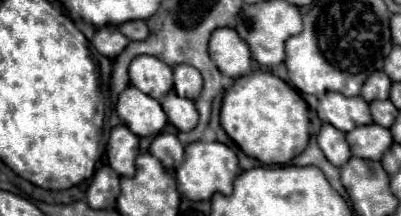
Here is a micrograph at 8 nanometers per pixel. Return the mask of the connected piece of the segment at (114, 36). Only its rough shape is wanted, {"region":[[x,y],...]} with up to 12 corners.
{"region":[[116,26],[98,28],[92,44],[106,56],[116,58],[128,38]]}

